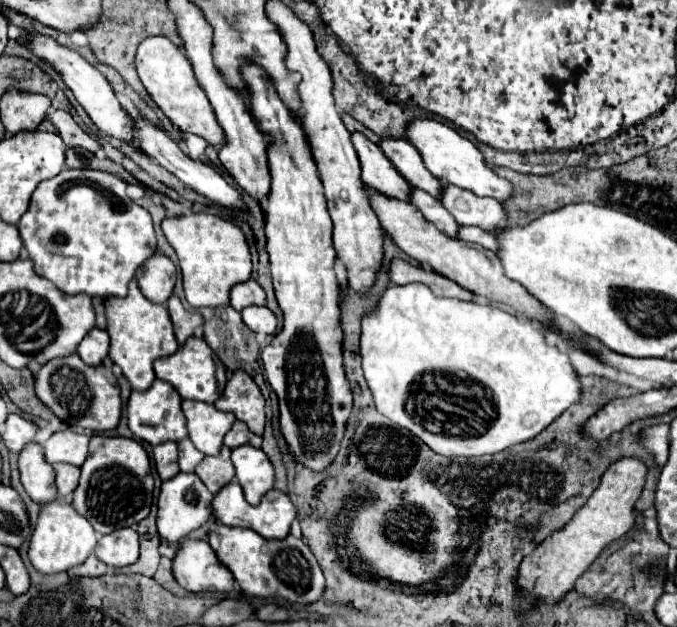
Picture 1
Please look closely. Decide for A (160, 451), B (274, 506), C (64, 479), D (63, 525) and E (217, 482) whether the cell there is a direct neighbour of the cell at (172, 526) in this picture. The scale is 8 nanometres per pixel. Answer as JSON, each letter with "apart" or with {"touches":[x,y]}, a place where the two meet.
{"A":{"touches":[172,476]},"B":{"touches":[211,505]},"C":"apart","D":"apart","E":{"touches":[203,483]}}

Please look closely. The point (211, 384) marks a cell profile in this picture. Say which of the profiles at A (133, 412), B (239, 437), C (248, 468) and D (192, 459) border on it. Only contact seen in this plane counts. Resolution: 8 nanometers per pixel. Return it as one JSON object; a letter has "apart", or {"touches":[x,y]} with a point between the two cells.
{"A":{"touches":[171,386]},"B":"apart","C":"apart","D":"apart"}

